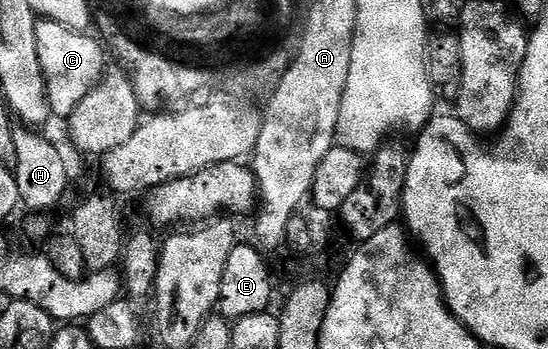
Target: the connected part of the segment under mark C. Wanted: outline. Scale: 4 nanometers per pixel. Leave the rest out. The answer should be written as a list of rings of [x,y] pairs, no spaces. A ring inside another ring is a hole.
[[[43,18],[36,21],[38,38],[38,62],[48,91],[48,106],[53,117],[67,118],[72,111],[90,94],[90,90],[99,82],[106,71],[104,52],[92,34],[75,32],[53,20]]]

